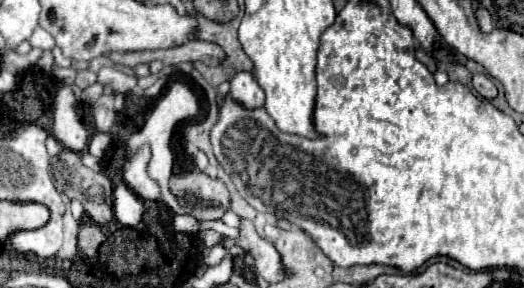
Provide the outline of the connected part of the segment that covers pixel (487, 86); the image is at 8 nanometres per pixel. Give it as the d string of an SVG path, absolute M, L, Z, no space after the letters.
M473 75L473 87L479 91L481 97L485 97L485 99L489 99L489 101L497 97L497 87L495 87L495 83L493 83L489 77L485 77L485 75Z

